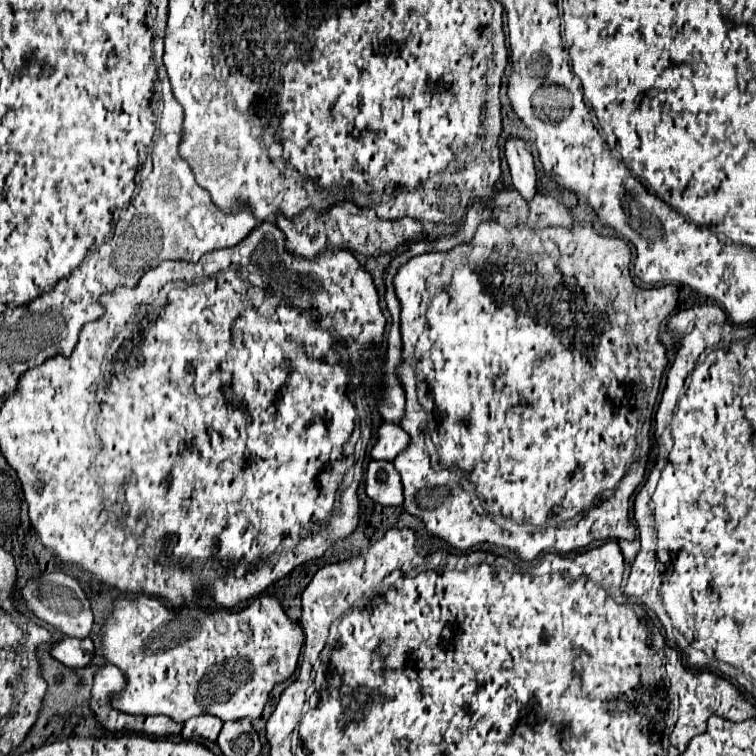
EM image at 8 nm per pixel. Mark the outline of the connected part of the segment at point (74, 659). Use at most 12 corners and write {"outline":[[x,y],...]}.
{"outline":[[63,637],[51,657],[79,669],[93,659],[89,637]]}

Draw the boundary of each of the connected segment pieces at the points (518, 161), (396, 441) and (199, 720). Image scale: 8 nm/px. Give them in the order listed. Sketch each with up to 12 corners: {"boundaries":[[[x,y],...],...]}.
{"boundaries":[[[507,137],[505,159],[513,187],[527,199],[537,191],[529,145]],[[383,421],[373,459],[393,461],[407,447],[407,433]],[[211,715],[183,723],[183,739],[215,741],[221,721]]]}

